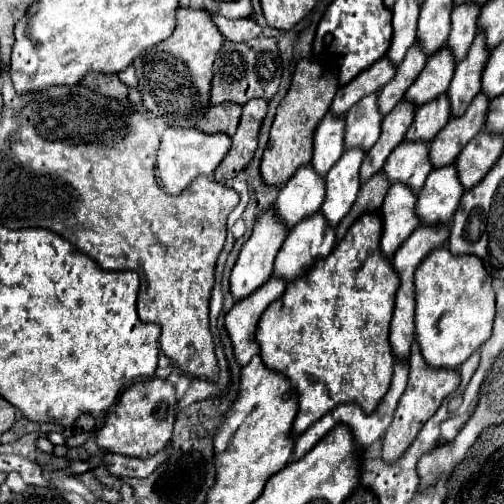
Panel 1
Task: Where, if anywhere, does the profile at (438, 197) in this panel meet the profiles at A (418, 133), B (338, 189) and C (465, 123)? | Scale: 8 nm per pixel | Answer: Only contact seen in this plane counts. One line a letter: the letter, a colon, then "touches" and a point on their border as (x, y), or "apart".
A: apart
B: apart
C: touches (444, 166)

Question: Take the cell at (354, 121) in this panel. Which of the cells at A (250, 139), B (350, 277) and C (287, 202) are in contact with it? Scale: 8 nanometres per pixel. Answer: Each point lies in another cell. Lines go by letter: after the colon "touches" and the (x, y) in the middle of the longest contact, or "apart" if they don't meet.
A: apart
B: apart
C: apart

